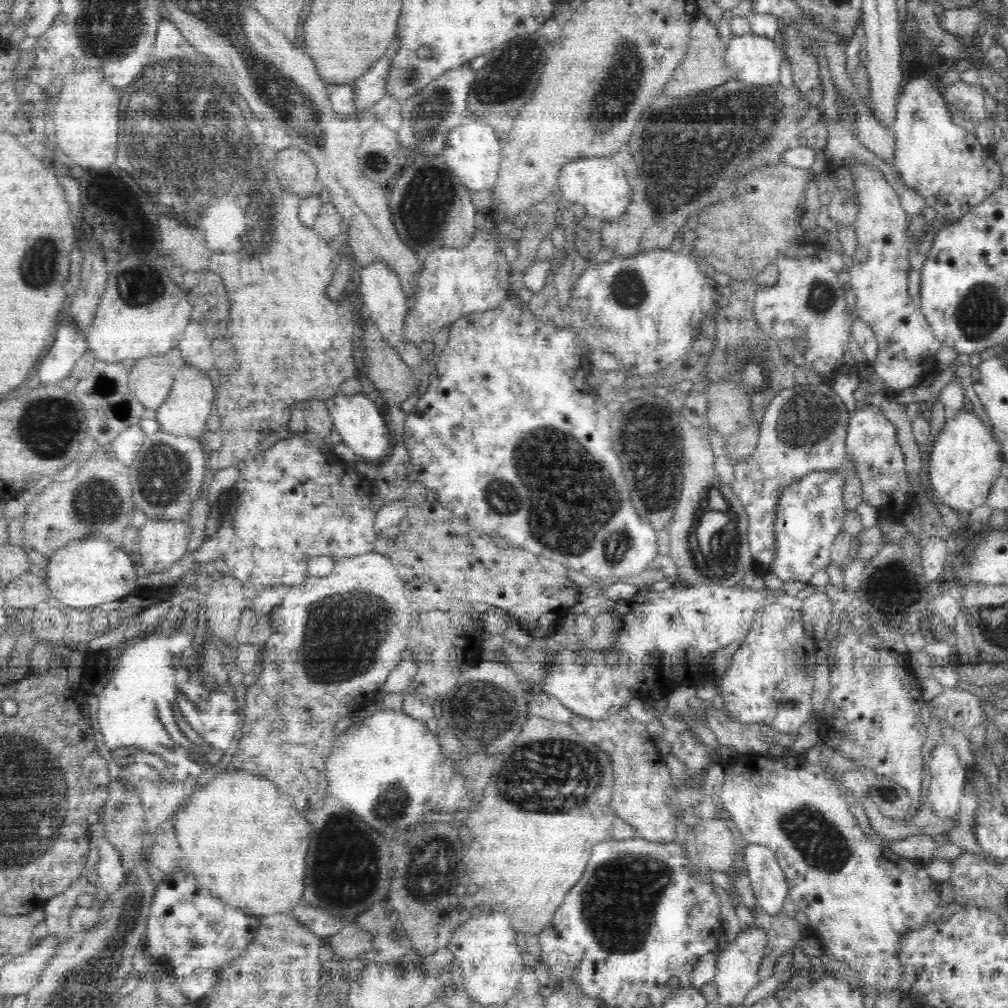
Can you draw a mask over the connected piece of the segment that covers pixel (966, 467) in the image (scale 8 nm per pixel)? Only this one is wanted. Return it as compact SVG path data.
M962 409L946 420L936 436L930 456L929 484L938 501L965 515L986 504L994 481L1001 475L1003 458L993 432L973 410Z

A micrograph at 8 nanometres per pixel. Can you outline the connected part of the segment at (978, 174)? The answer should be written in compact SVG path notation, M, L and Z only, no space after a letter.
M918 76L911 77L903 83L892 129L895 134L893 164L897 172L905 186L916 190L925 199L926 206L934 208L936 215L940 218L956 222L998 189L1000 181L1005 180L1001 165L998 165L994 159L993 152L990 149L984 151L974 131L968 132L963 127L952 123L950 108L945 104L937 83Z

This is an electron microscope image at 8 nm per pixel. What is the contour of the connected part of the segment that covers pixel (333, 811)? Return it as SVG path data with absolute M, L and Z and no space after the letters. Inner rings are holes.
M331 796L301 808L298 814L308 816L312 826L310 852L306 858L306 896L302 896L302 900L312 904L312 908L342 918L344 925L355 923L360 914L374 908L374 904L384 904L394 866L394 840L386 840L368 828L356 812Z

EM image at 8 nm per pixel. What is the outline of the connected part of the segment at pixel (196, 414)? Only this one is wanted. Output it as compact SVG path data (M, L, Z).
M182 365L180 372L174 374L174 376L174 382L168 398L155 411L155 419L158 422L159 430L176 436L198 437L207 430L206 420L208 420L210 413L214 411L212 408L214 386L212 386L210 378L206 374L199 372L198 368Z

